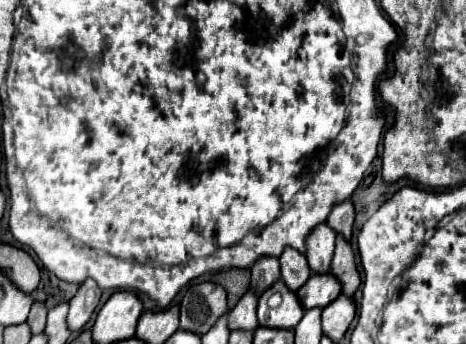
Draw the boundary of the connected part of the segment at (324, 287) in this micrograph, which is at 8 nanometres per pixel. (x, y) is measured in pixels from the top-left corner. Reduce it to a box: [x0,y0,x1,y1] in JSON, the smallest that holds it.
[297,274,341,310]

